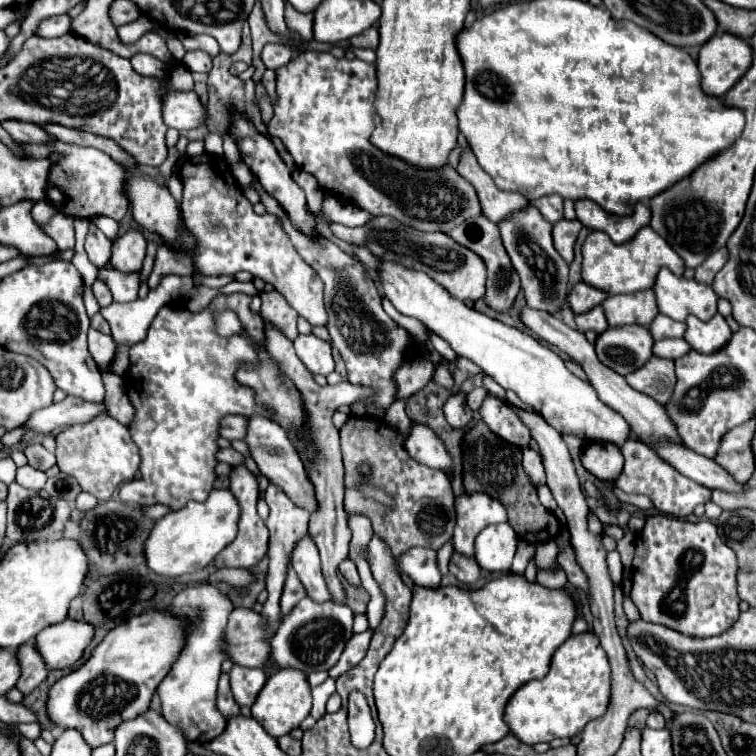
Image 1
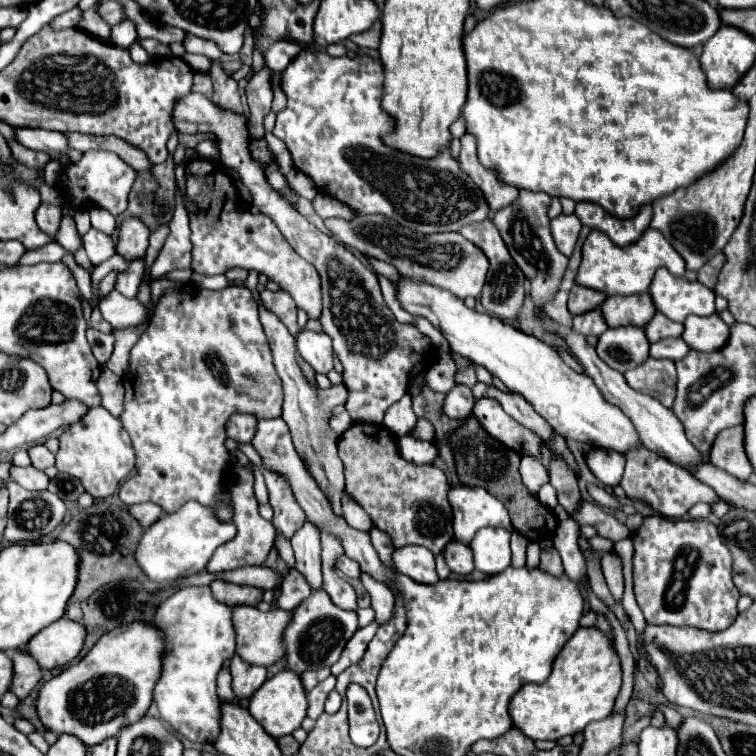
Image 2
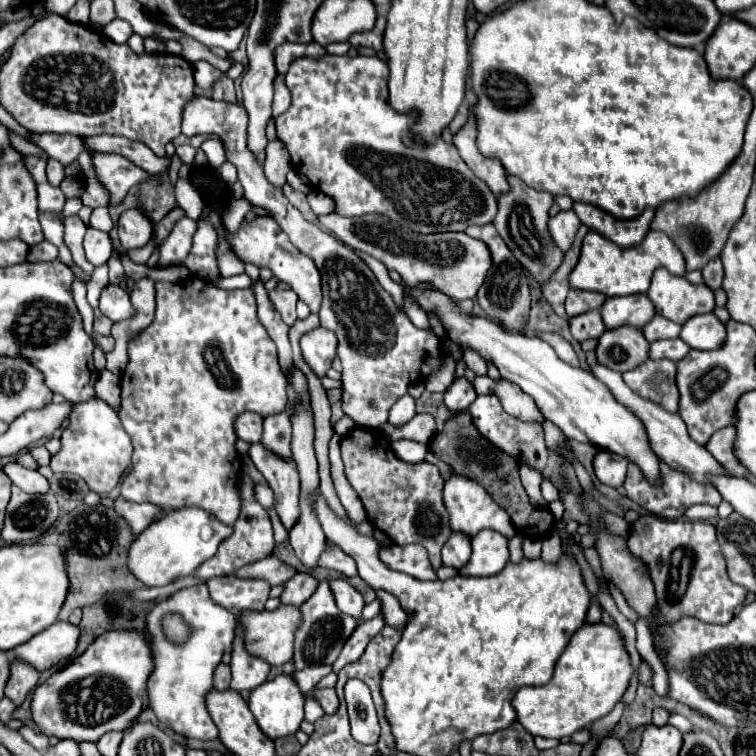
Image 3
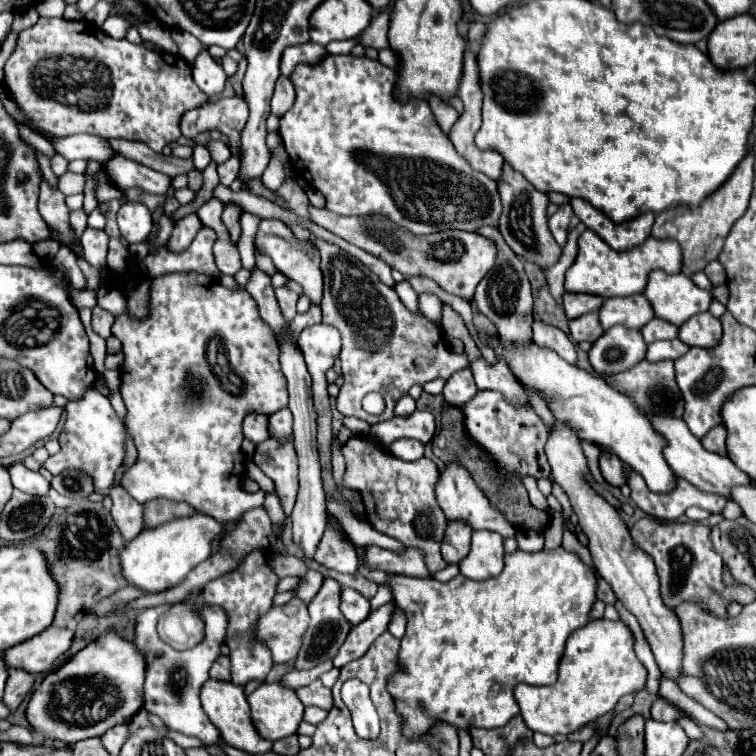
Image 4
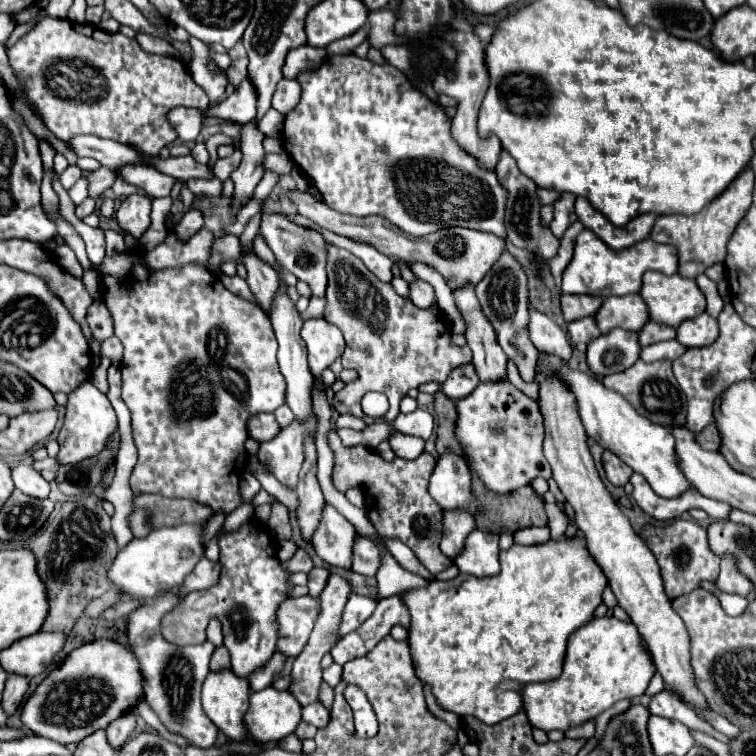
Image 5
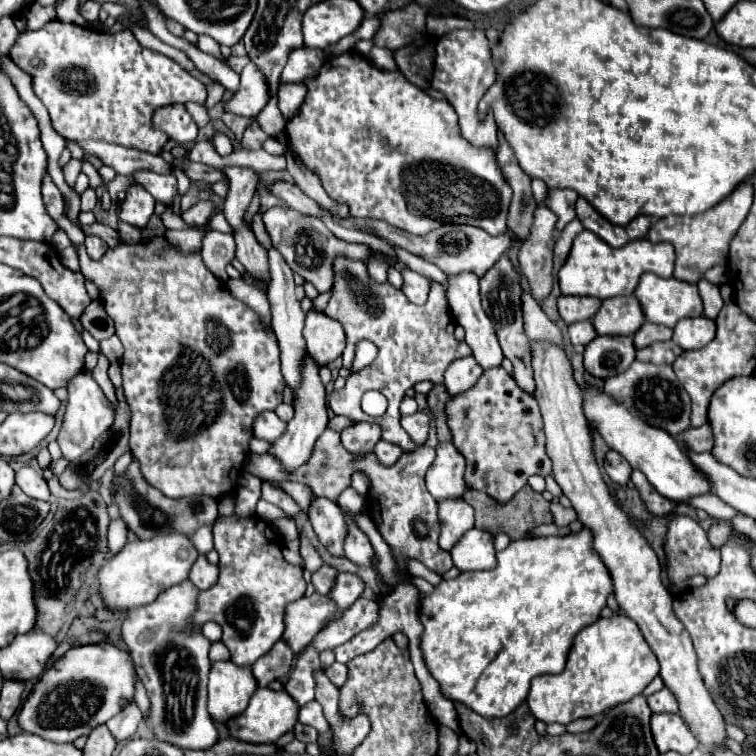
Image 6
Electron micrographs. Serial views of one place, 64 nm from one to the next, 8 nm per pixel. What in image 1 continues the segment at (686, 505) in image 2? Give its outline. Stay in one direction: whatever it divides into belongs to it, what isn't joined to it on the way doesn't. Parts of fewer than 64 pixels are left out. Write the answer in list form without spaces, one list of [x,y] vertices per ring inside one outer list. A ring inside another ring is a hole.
[[[626,440],[626,444],[622,444],[622,456],[626,462],[620,476],[614,480],[614,486],[626,494],[650,496],[658,512],[684,518],[684,516],[690,516],[698,504],[710,502],[710,494],[712,494],[710,488],[696,484],[694,480],[686,480],[686,476],[682,476],[680,472],[674,472],[674,468],[670,468],[668,464],[662,464],[662,460],[658,460],[658,456],[654,456],[654,452],[650,452],[648,446],[644,446],[642,442]]]

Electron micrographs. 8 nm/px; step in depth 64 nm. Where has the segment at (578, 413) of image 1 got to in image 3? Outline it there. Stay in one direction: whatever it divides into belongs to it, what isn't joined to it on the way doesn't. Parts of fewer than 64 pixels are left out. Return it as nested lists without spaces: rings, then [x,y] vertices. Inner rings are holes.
[[[412,288],[410,296],[426,314],[440,318],[448,338],[456,342],[462,352],[474,350],[486,362],[492,362],[504,380],[516,384],[522,392],[532,396],[542,416],[556,424],[568,440],[588,440],[598,448],[606,448],[614,454],[634,460],[642,468],[642,472],[646,472],[648,480],[658,480],[656,474],[660,460],[650,450],[642,422],[628,408],[622,408],[622,404],[618,404],[614,396],[610,396],[610,390],[590,372],[574,368],[560,360],[554,348],[538,336],[526,336],[524,332],[504,328],[500,322],[488,316],[474,316],[464,312],[444,292]]]

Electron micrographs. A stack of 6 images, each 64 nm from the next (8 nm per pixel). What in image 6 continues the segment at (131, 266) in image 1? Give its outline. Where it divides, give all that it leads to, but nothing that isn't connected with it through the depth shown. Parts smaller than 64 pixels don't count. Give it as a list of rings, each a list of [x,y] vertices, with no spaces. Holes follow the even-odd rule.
[[[134,184],[126,192],[126,198],[120,206],[118,218],[122,222],[142,230],[142,228],[148,226],[148,220],[154,214],[154,202],[156,200],[144,188],[138,188],[138,184]]]

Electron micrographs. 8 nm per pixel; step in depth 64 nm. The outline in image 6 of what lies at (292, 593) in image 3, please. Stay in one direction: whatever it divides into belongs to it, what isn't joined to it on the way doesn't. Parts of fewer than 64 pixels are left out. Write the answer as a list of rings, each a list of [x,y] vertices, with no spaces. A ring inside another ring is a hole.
[[[320,566],[314,574],[312,574],[312,584],[314,584],[314,590],[318,594],[328,594],[330,590],[330,580],[334,580],[336,576],[336,570],[332,566]]]

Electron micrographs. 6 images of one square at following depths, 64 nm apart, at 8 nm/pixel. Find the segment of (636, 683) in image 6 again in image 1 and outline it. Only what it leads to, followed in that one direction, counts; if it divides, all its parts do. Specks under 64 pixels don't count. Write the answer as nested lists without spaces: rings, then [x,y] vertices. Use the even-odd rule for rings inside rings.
[[[584,632],[578,636],[570,636],[554,652],[550,672],[542,680],[530,680],[512,694],[512,698],[506,704],[504,722],[508,724],[510,734],[514,734],[520,742],[534,746],[538,742],[552,742],[552,738],[572,738],[580,734],[590,720],[606,712],[608,702],[610,702],[610,664],[606,660],[606,652],[602,650],[596,634]]]

